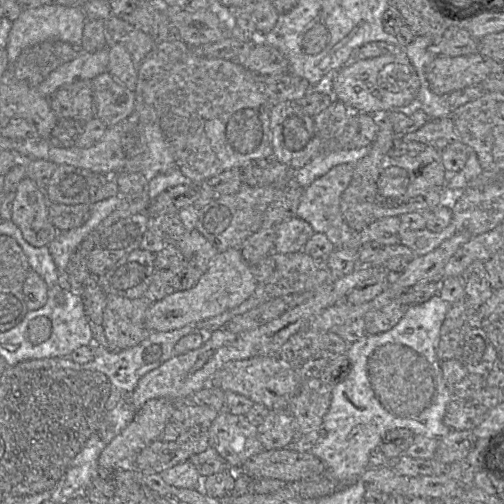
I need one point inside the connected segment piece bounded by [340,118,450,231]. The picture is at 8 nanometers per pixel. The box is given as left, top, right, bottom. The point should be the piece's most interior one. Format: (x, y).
(396, 177)

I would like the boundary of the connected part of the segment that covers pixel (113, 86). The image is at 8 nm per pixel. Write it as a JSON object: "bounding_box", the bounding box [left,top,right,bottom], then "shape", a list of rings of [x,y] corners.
{"bounding_box":[93,72,135,127],"shape":[[[108,72],[93,80],[95,117],[107,127],[115,126],[132,117],[135,111],[135,92],[129,90]]]}

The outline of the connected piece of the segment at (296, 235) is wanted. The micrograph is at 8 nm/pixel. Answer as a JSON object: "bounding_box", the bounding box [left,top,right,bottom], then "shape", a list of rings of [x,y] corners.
{"bounding_box":[273,216,314,253],"shape":[[[297,216],[286,220],[276,226],[273,252],[295,253],[302,251],[314,233],[311,225]]]}

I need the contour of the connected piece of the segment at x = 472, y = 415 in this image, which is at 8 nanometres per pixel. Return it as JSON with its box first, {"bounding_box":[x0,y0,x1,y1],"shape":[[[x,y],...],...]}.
{"bounding_box":[444,399,489,430],"shape":[[[452,399],[445,411],[444,423],[451,430],[473,430],[487,418],[489,410],[472,400]]]}

